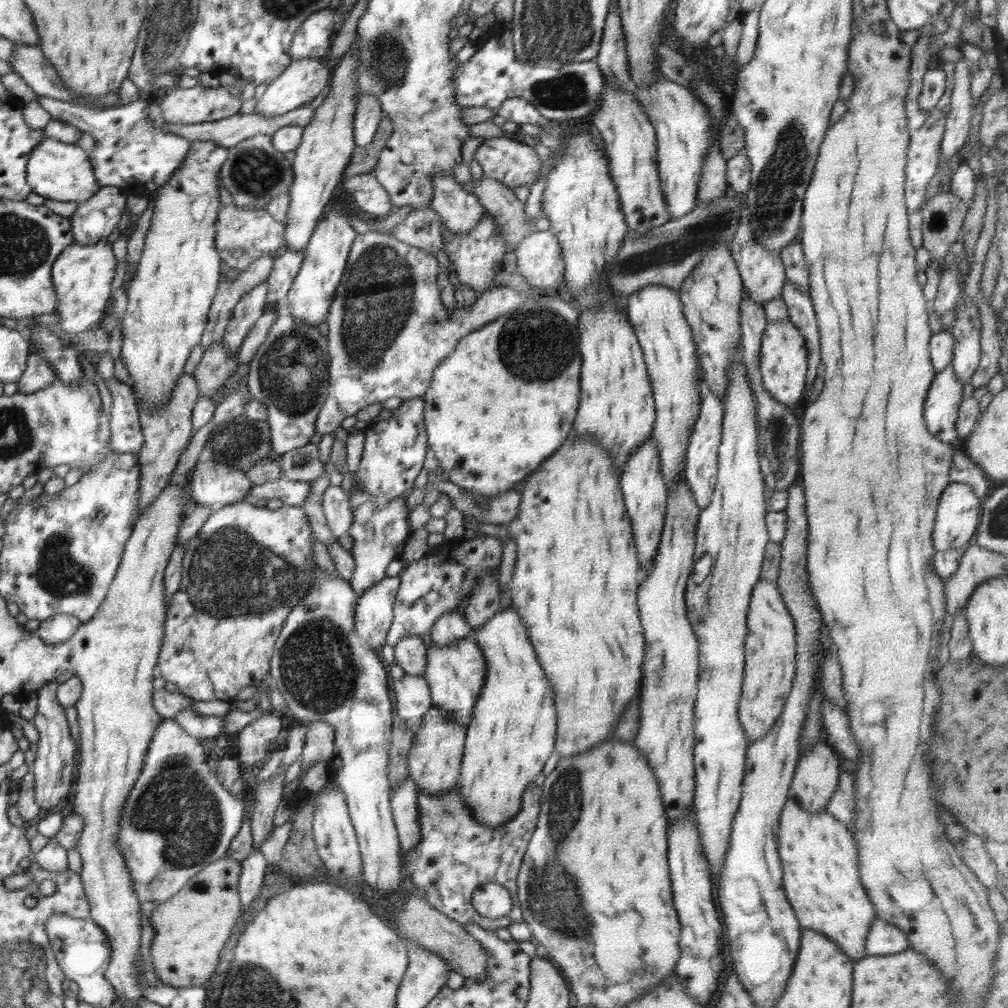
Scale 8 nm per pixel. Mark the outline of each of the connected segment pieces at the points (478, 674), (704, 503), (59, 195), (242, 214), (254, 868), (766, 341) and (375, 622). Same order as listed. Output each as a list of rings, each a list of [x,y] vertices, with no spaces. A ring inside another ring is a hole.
[[[472,631],[453,645],[442,647],[434,642],[430,643],[427,646],[423,677],[431,690],[433,706],[452,711],[452,719],[456,723],[468,726],[472,719],[472,713],[474,713],[474,703],[480,696],[480,689],[486,678],[485,662],[486,658],[484,658]]]
[[[703,387],[700,402],[700,411],[696,423],[690,433],[690,442],[686,451],[686,484],[690,487],[696,505],[700,510],[706,508],[712,500],[712,493],[716,486],[716,473],[718,468],[718,452],[722,436],[724,407],[723,402],[710,390]]]
[[[56,138],[42,139],[34,147],[28,162],[28,184],[34,193],[45,199],[60,202],[77,202],[79,204],[93,198],[100,190],[96,174],[93,172],[92,159],[81,147],[65,143]]]
[[[221,203],[216,220],[214,247],[228,268],[240,270],[241,273],[260,256],[279,255],[278,249],[284,247],[284,224],[282,221],[274,220],[274,217],[266,210],[252,208],[246,210],[246,208],[236,208],[233,203]]]
[[[253,848],[248,857],[241,860],[239,864],[241,872],[238,880],[238,893],[241,907],[246,907],[252,904],[260,893],[267,863],[261,850]]]
[[[789,318],[788,321],[774,321],[764,329],[761,338],[760,374],[763,388],[777,402],[794,406],[806,395],[807,362],[806,339]]]
[[[386,576],[360,593],[355,610],[355,631],[366,647],[380,651],[394,618],[393,606],[400,586],[400,576]]]

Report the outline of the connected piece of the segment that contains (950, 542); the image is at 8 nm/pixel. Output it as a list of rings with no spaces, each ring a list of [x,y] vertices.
[[[951,482],[940,495],[932,544],[937,551],[973,542],[981,516],[982,499],[966,483]]]

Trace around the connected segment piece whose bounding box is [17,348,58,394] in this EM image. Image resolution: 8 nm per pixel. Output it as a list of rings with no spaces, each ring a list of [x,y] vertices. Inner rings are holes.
[[[30,352],[26,372],[18,379],[18,391],[21,394],[31,394],[44,391],[58,381],[57,370],[50,365],[50,360],[41,356],[40,352]]]

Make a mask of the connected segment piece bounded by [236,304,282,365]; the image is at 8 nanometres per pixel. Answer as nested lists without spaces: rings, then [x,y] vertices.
[[[267,304],[265,307],[265,312],[262,316],[254,323],[254,326],[250,329],[248,336],[244,338],[244,342],[240,345],[238,352],[236,353],[236,358],[238,358],[238,364],[248,364],[256,354],[256,351],[262,345],[262,341],[266,338],[274,319],[276,319],[276,313],[278,313],[278,308],[282,304],[279,304],[274,308]]]

